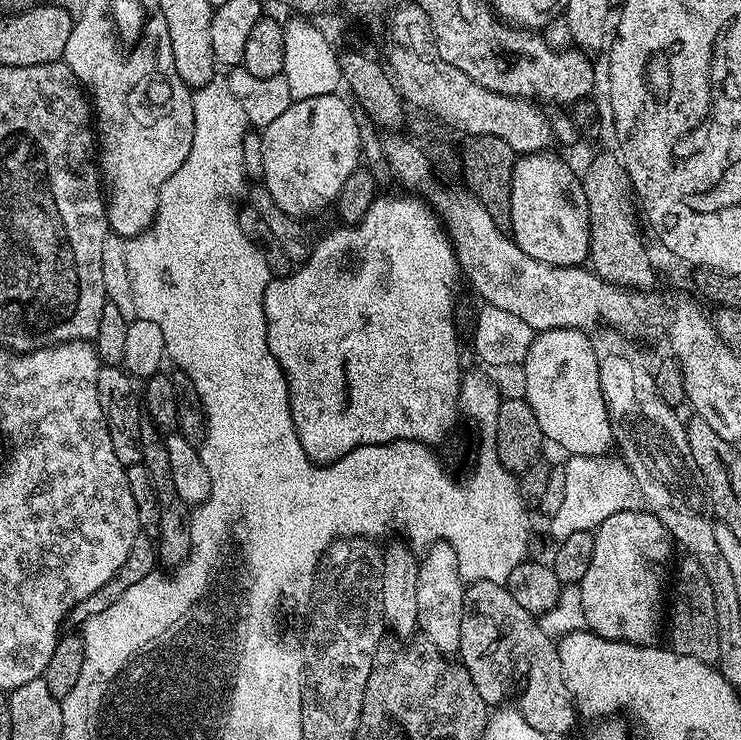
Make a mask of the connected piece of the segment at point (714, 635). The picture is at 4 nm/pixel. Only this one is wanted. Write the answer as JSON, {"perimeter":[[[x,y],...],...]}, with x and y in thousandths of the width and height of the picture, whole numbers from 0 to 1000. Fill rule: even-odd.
{"perimeter":[[[923,754],[923,758],[912,768],[912,791],[904,795],[904,820],[899,827],[899,859],[904,866],[907,880],[918,886],[942,889],[950,897],[965,899],[969,893],[969,842],[964,824],[964,797],[958,792],[958,781],[947,770],[941,757]]]}

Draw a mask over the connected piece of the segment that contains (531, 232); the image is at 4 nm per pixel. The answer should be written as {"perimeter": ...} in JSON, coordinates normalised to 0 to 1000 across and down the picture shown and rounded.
{"perimeter":[[[744,204],[714,205],[703,209],[694,224],[688,246],[688,318],[698,332],[715,349],[737,354],[742,359],[776,362],[795,350],[796,289],[791,262],[783,250],[783,238],[772,234],[772,227],[761,216],[744,211]]]}

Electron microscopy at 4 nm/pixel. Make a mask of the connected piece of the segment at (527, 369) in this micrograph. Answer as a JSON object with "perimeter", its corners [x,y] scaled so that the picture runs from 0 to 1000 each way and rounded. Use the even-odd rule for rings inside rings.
{"perimeter":[[[754,443],[725,450],[704,488],[707,497],[707,538],[721,554],[735,593],[756,603],[765,615],[814,618],[826,605],[826,577],[816,549],[816,538],[811,530],[807,511],[806,484],[800,473],[800,458],[785,446],[777,443]]]}

